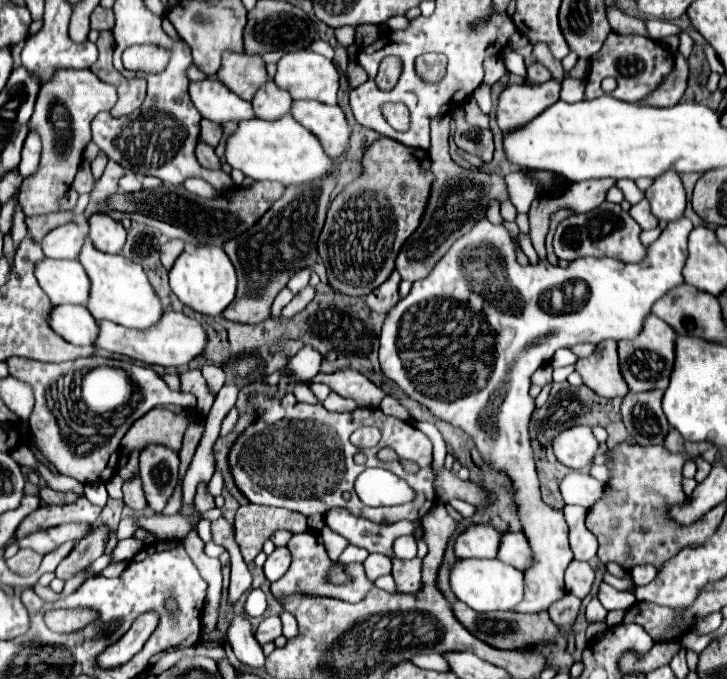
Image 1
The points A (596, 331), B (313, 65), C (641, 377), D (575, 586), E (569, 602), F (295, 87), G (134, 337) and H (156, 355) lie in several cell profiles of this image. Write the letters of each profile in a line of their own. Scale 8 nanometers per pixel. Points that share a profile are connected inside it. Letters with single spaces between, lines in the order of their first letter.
A
B F
C
D
E
G H

